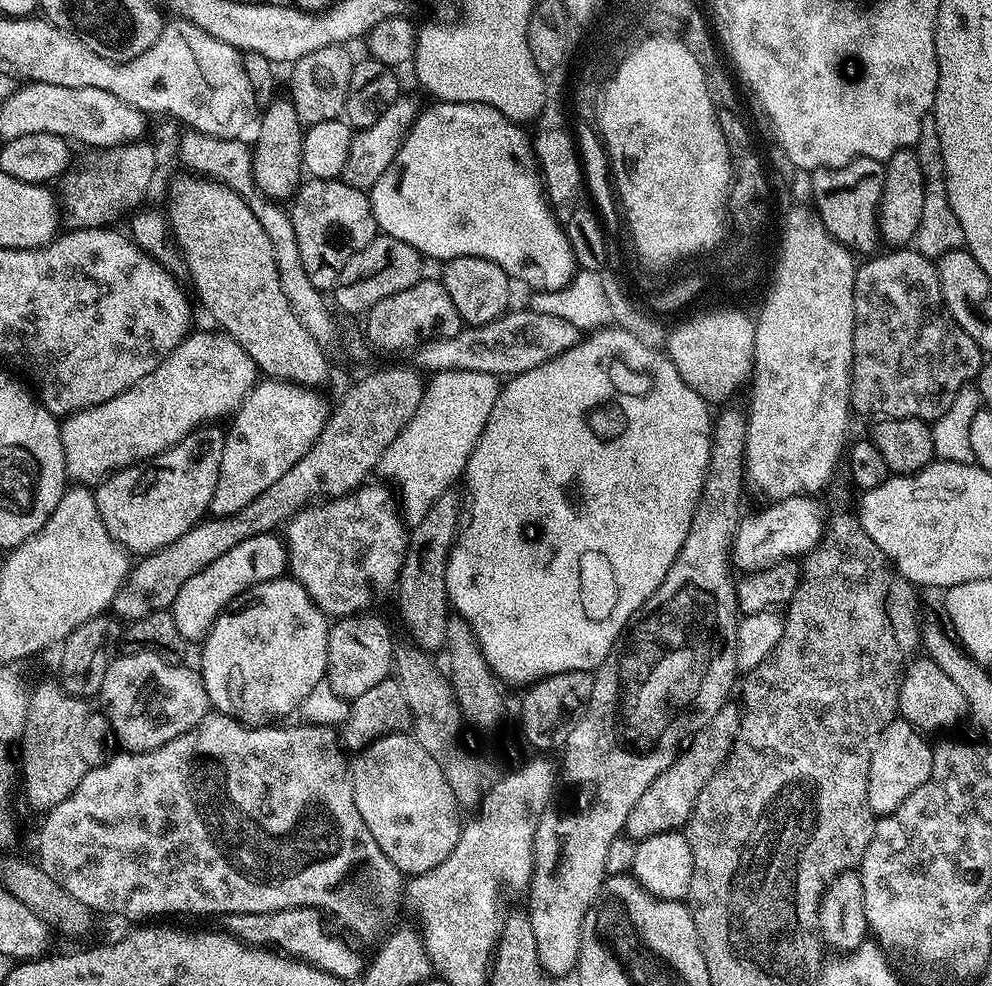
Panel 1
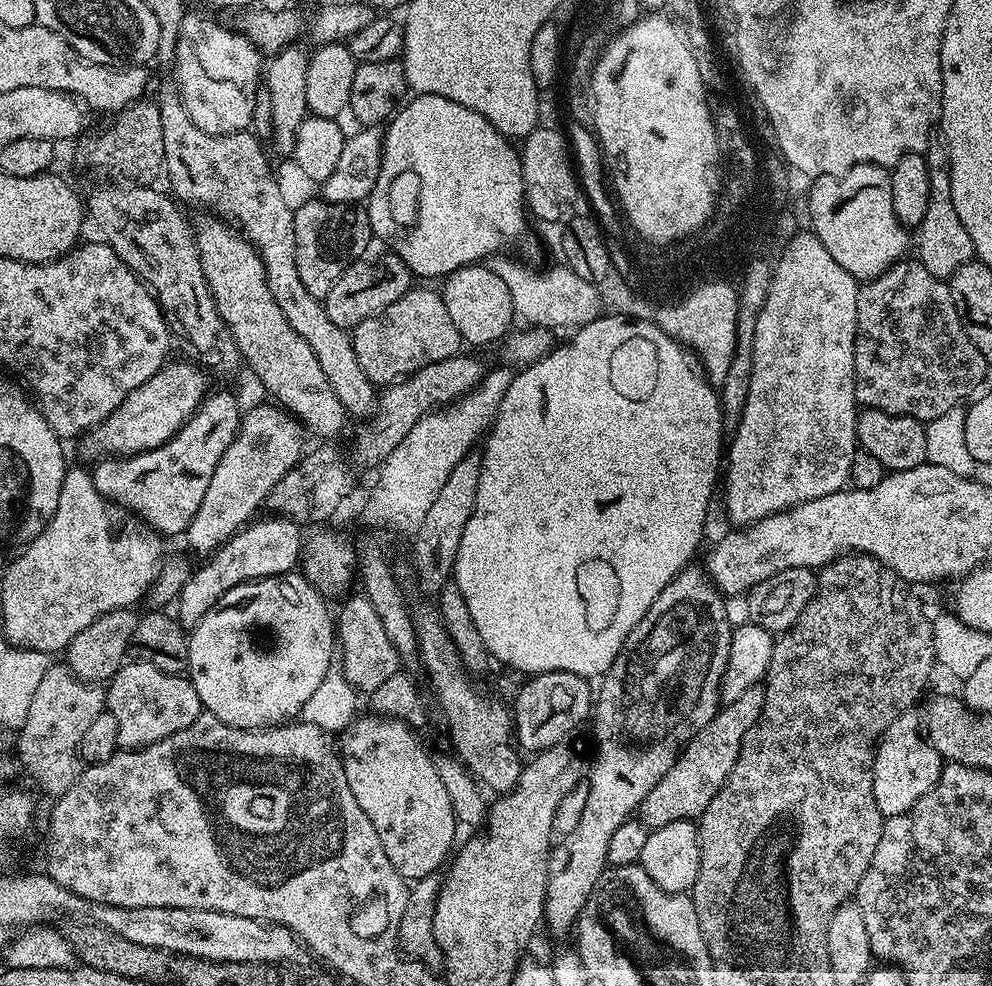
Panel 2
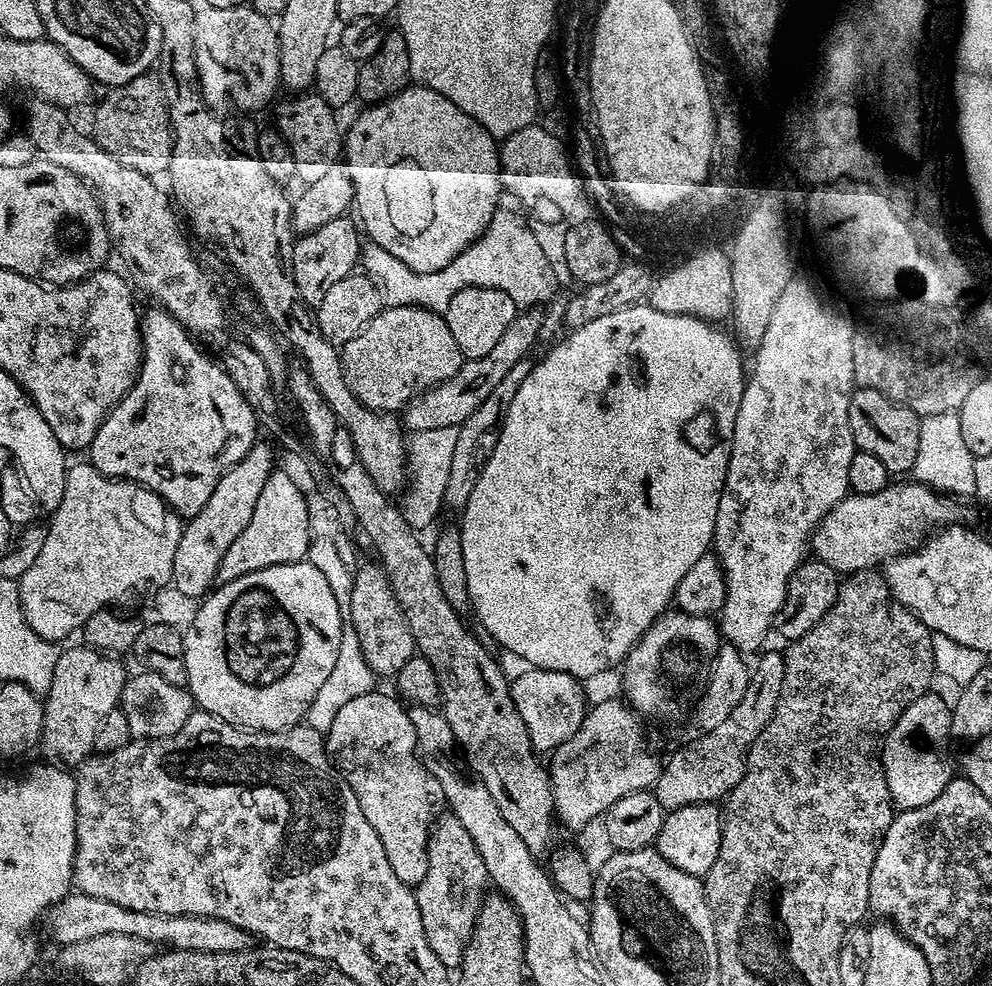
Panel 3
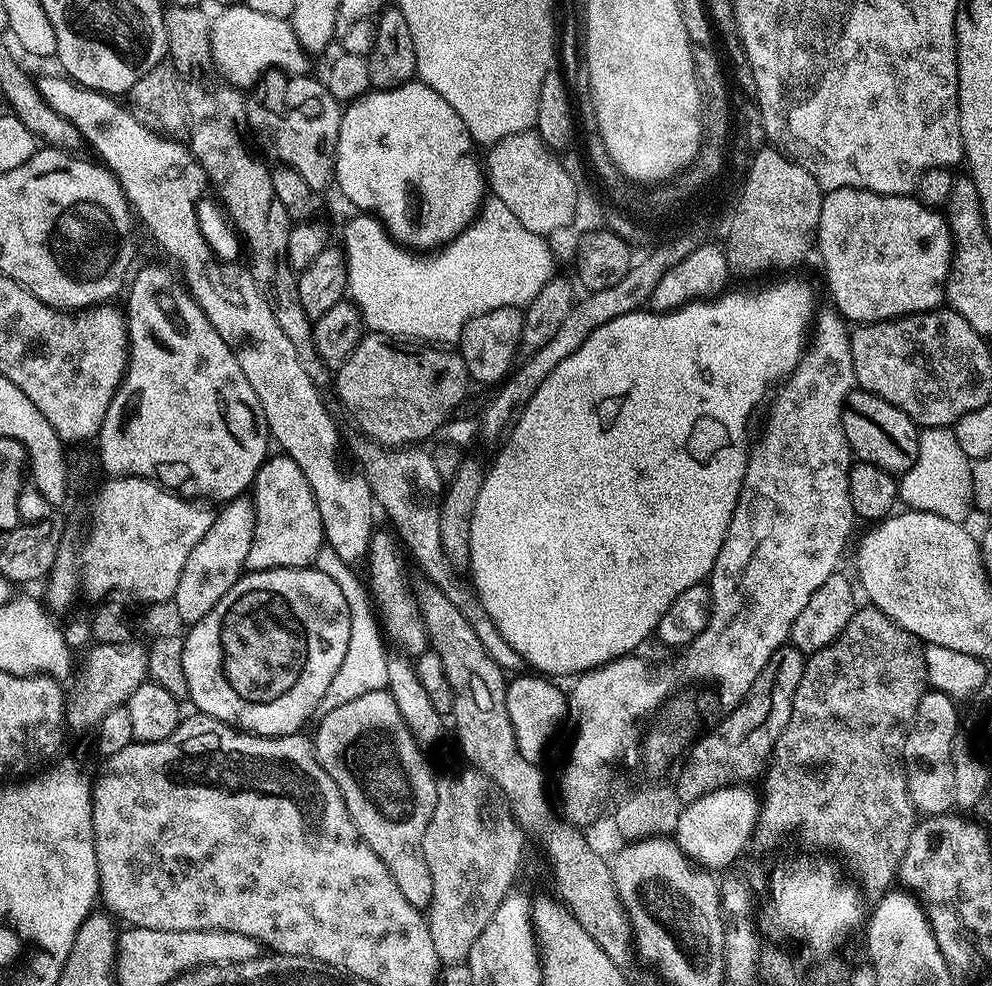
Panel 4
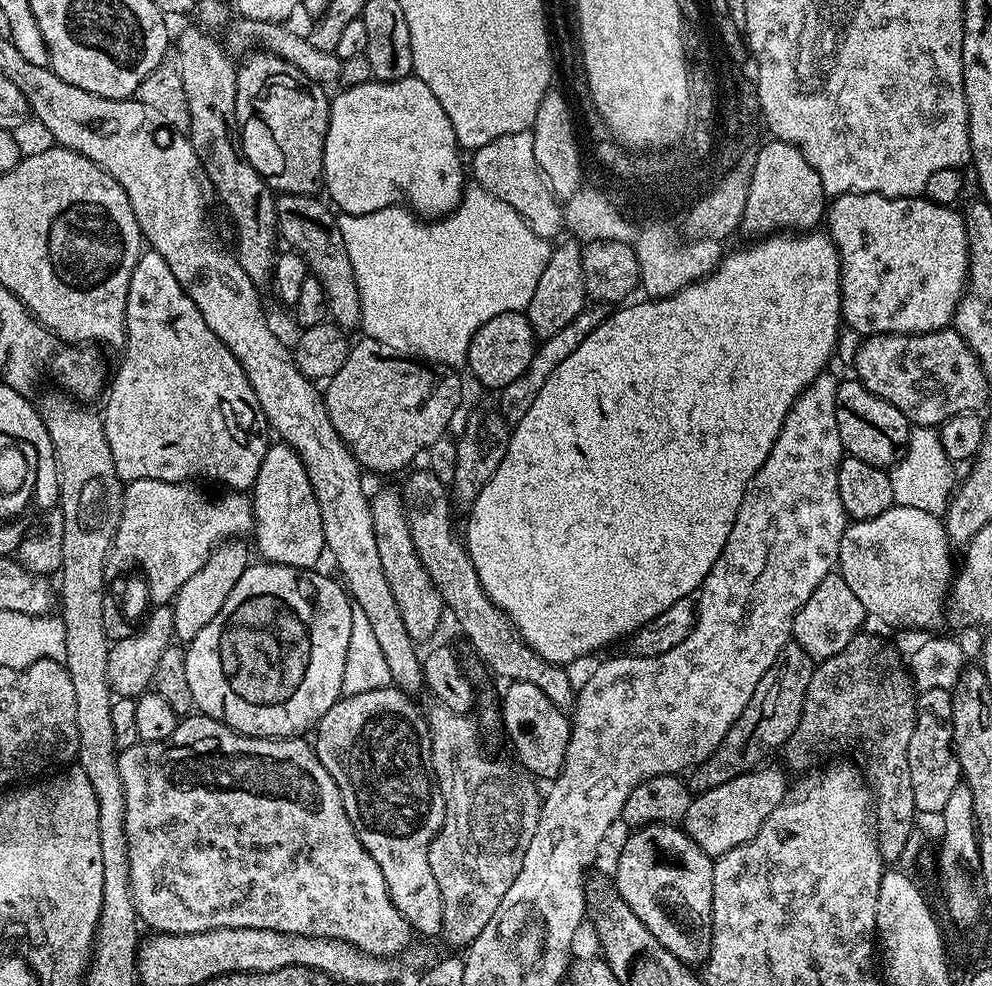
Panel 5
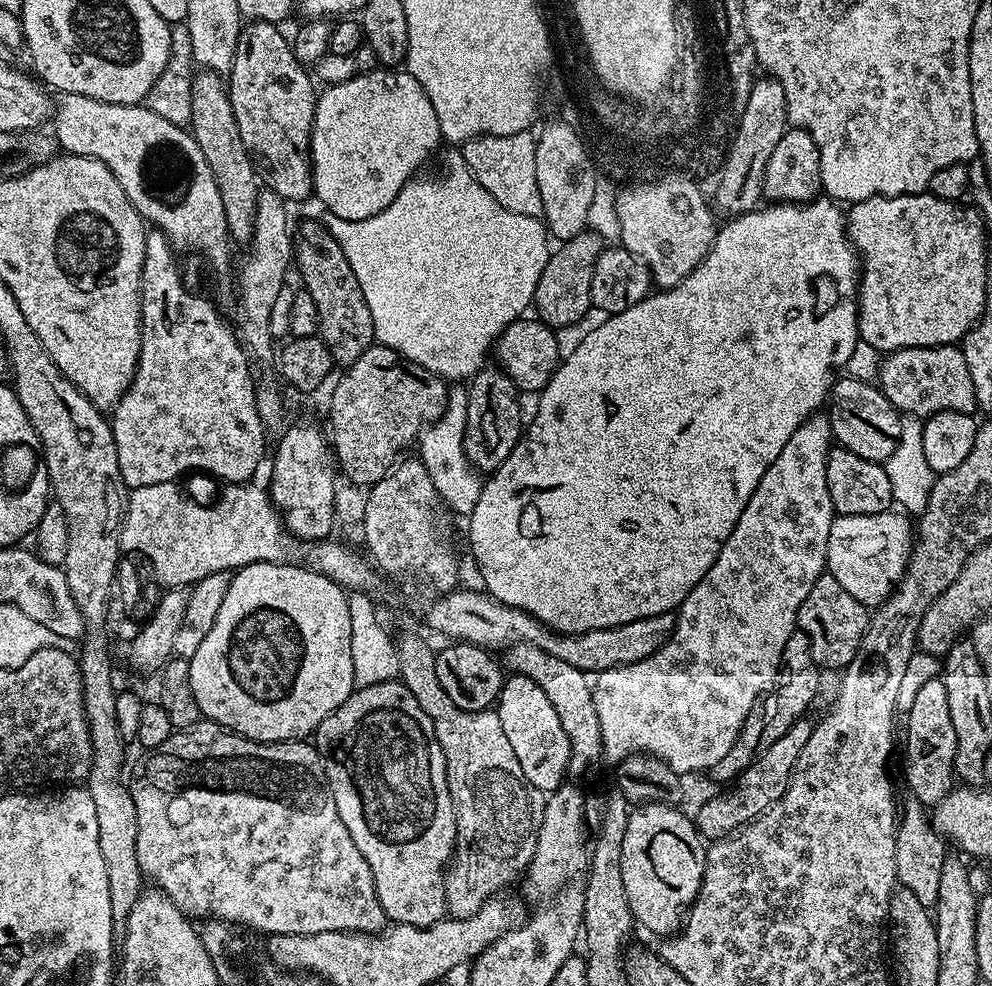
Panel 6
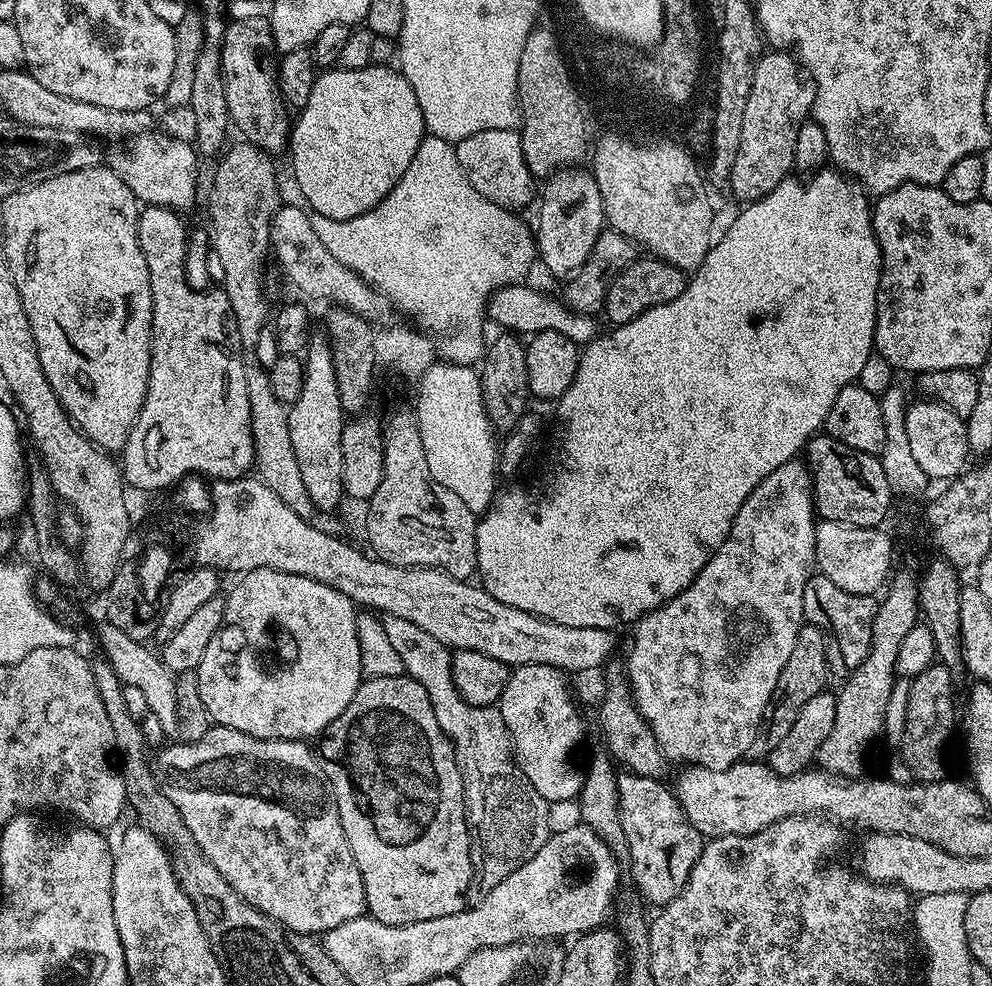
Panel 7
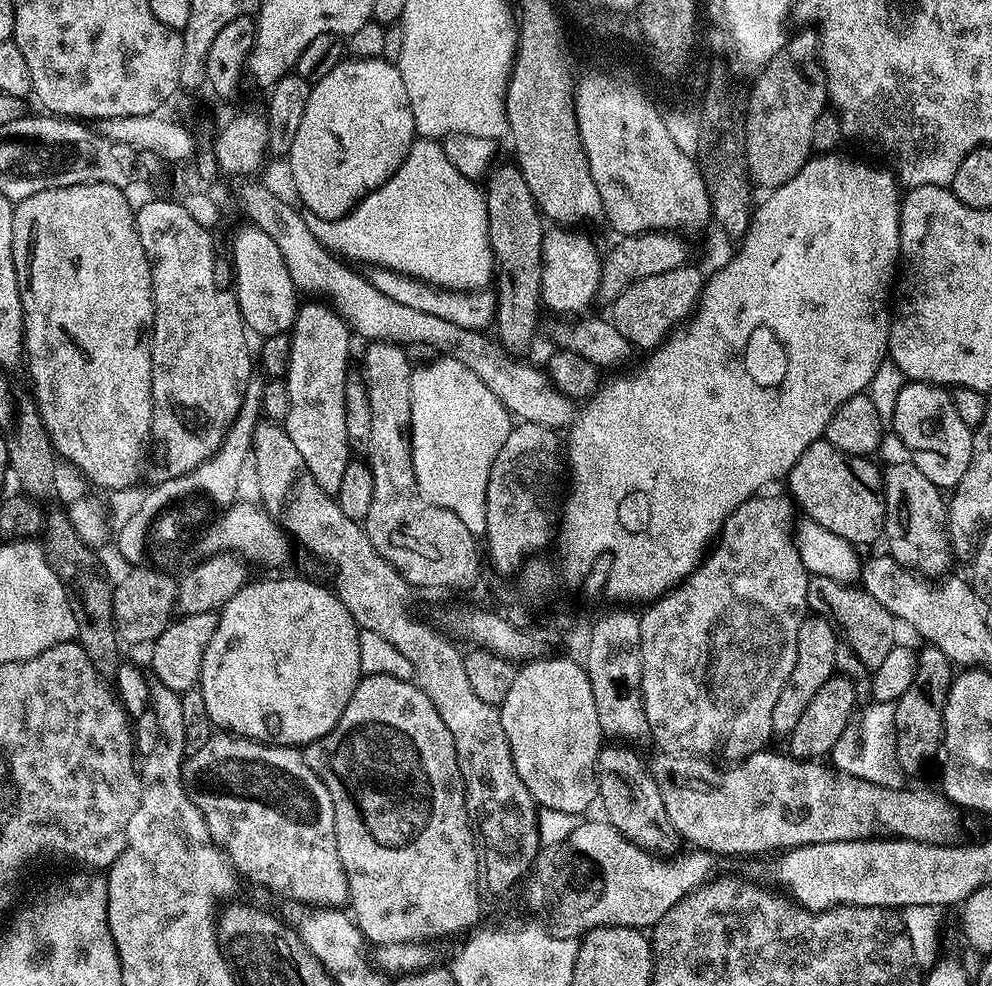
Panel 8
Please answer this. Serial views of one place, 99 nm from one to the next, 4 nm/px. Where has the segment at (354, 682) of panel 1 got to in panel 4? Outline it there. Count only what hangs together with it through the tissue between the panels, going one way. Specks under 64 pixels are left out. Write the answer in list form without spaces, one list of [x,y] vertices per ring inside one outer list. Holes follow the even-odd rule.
[[[380,530],[373,531],[372,540],[368,544],[368,580],[366,576],[366,588],[370,593],[370,600],[374,605],[374,612],[378,617],[383,635],[389,641],[397,640],[404,644],[403,651],[413,657],[421,656],[428,648],[428,635],[424,633],[424,624],[418,619],[414,611],[413,601],[410,599],[410,588],[404,585],[404,572],[400,569],[400,558],[396,554],[396,548],[386,533]]]

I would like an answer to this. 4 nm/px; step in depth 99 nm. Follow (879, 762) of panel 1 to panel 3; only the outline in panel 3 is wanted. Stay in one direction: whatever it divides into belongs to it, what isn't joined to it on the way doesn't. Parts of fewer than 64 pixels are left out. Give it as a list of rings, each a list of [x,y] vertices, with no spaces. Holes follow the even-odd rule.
[[[929,690],[914,698],[906,710],[894,722],[894,726],[882,741],[882,759],[884,773],[886,774],[886,786],[892,795],[892,803],[897,809],[907,810],[921,808],[954,779],[952,772],[952,752],[948,749],[948,740],[952,736],[951,720],[953,709],[950,704],[936,693]]]

